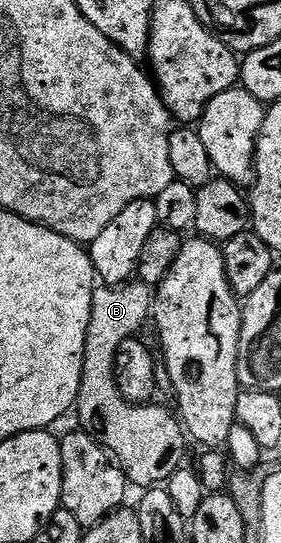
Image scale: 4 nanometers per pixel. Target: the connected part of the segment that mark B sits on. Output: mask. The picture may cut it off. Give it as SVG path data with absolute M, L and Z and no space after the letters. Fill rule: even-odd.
M127 281L121 285L102 285L95 290L94 296L92 297L92 317L88 321L88 337L84 341L84 369L82 370L82 380L80 381L80 391L78 393L78 401L76 404L76 415L78 411L77 426L85 431L86 434L93 437L99 445L105 447L107 452L112 456L114 462L122 468L122 472L126 475L127 480L129 480L133 486L135 483L136 486L142 487L141 489L157 488L159 485L165 484L173 471L178 470L180 466L180 460L178 460L178 431L180 435L179 420L177 418L174 418L175 420L170 419L169 413L162 407L154 407L155 405L130 404L121 397L121 394L117 389L117 383L114 380L114 362L116 361L120 345L122 345L126 339L135 338L135 336L139 334L137 331L140 330L145 323L147 326L151 315L152 291L151 288L147 287L146 284L141 281Z

